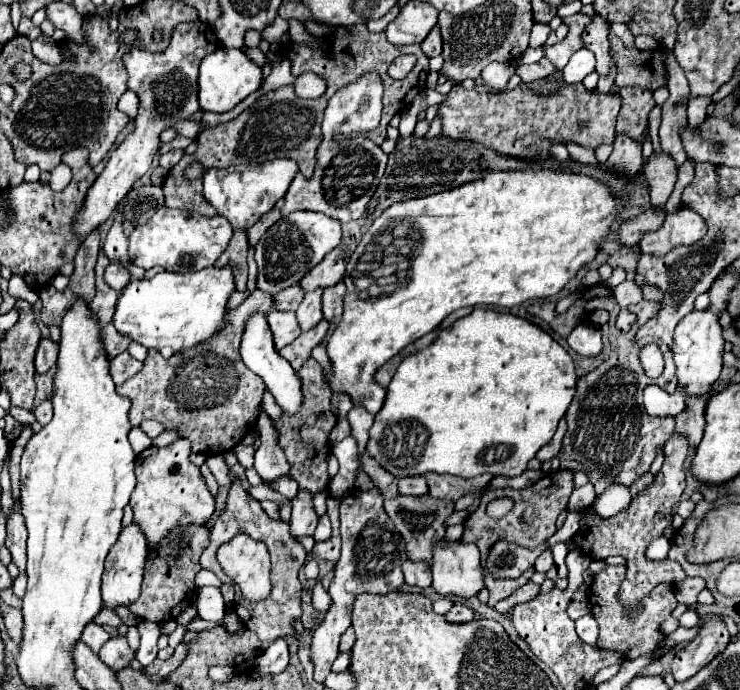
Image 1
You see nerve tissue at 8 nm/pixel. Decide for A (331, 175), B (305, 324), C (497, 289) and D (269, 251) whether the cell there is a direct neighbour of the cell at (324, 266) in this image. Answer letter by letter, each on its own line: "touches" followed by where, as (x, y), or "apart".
A: apart
B: touches (313, 289)
C: touches (344, 270)
D: touches (317, 263)

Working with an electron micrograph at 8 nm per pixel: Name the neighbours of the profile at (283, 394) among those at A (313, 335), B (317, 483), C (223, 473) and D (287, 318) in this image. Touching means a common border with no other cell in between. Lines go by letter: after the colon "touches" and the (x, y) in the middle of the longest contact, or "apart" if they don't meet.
A: touches (286, 360)
B: touches (302, 396)
C: apart
D: touches (271, 333)

